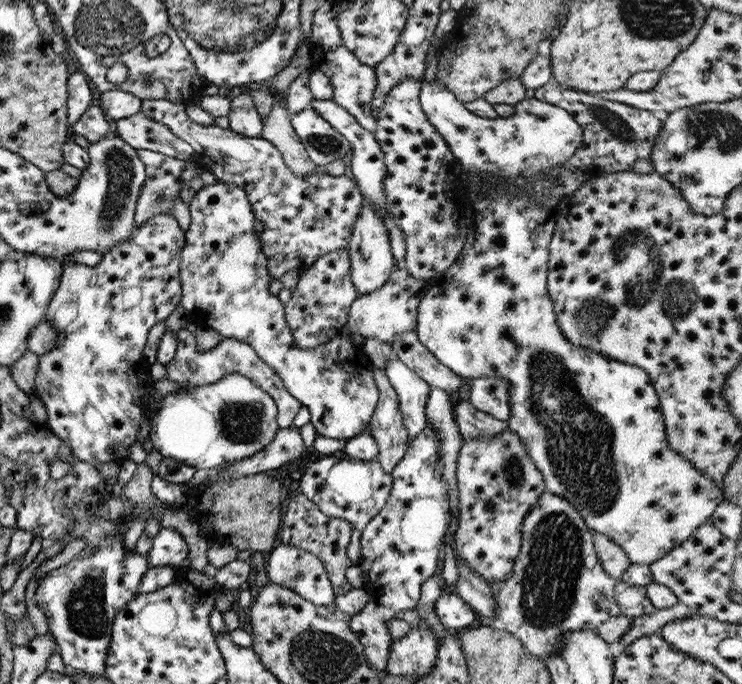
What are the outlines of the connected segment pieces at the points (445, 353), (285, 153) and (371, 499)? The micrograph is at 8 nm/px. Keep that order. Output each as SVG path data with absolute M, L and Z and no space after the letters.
M521 192L513 194L513 198L503 198L501 194L497 194L491 200L473 202L473 204L466 204L466 206L473 210L471 212L473 216L467 218L469 234L465 236L465 244L463 244L461 252L457 255L455 261L441 273L439 278L436 278L431 284L430 288L432 290L428 288L418 304L414 326L418 341L427 348L437 361L463 378L470 379L495 375L495 377L507 379L511 383L511 386L509 386L509 400L507 400L510 415L505 422L508 429L519 437L529 459L533 461L533 465L541 473L544 490L554 496L563 498L563 501L573 506L584 521L585 527L591 532L594 531L607 536L608 540L611 540L616 546L619 546L620 550L623 550L630 564L651 565L664 555L667 555L671 550L679 547L684 541L687 541L687 538L690 538L691 534L694 534L695 529L701 524L709 522L711 514L724 500L722 488L718 488L714 480L708 478L707 475L703 475L687 459L684 459L676 452L671 452L667 448L667 442L663 442L665 434L659 408L659 398L657 398L645 370L619 362L615 358L605 358L603 354L597 354L597 352L591 352L591 350L572 346L567 338L561 334L561 330L559 330L559 326L555 322L555 312L553 312L551 298L549 298L547 288L545 288L545 274L547 272L545 268L548 258L547 244L549 244L553 222L555 222L551 210L531 204L529 200L525 200L525 196Z
M272 103L267 118L261 121L261 138L280 152L285 166L297 176L307 176L319 168L311 162L290 124L291 114L280 104Z
M333 455L312 456L308 462L301 465L303 469L299 478L298 493L307 498L307 501L311 501L325 517L343 520L350 526L346 556L351 565L358 565L361 532L387 501L391 487L390 474L385 474L375 460L365 462Z

